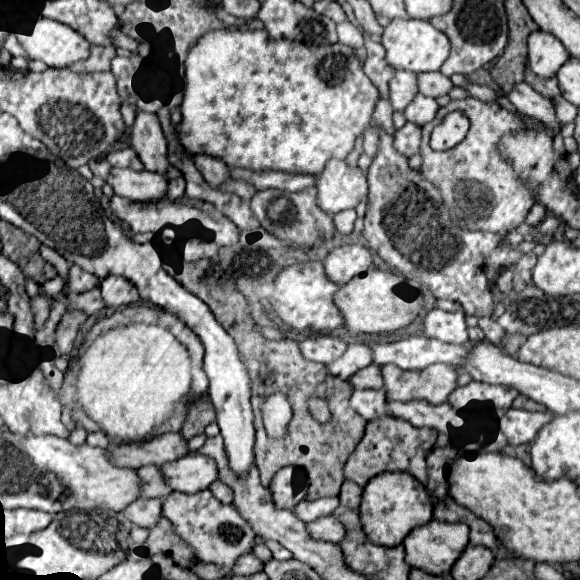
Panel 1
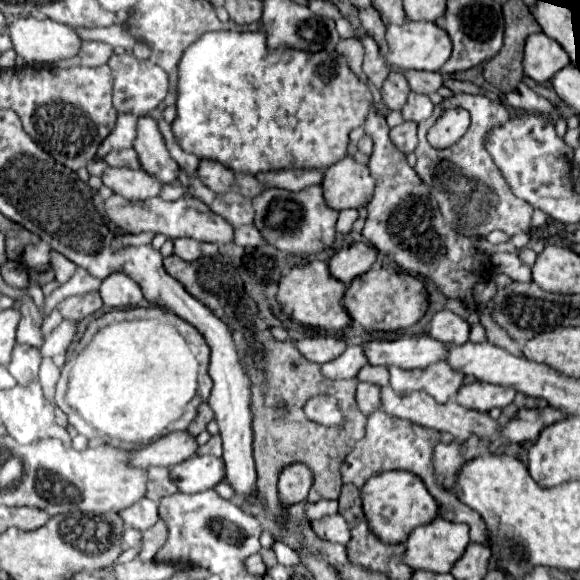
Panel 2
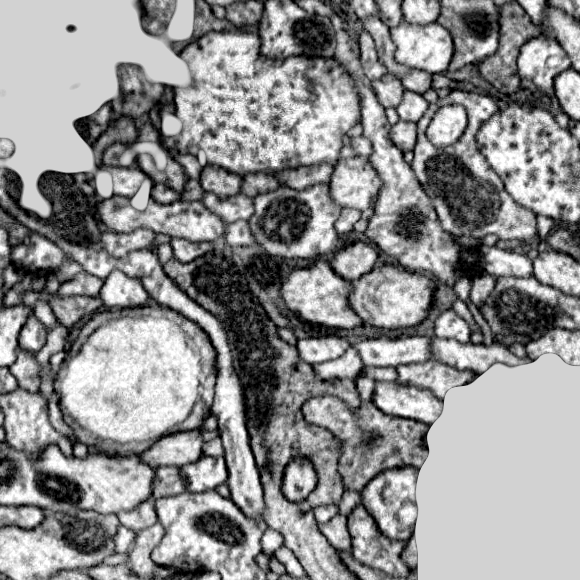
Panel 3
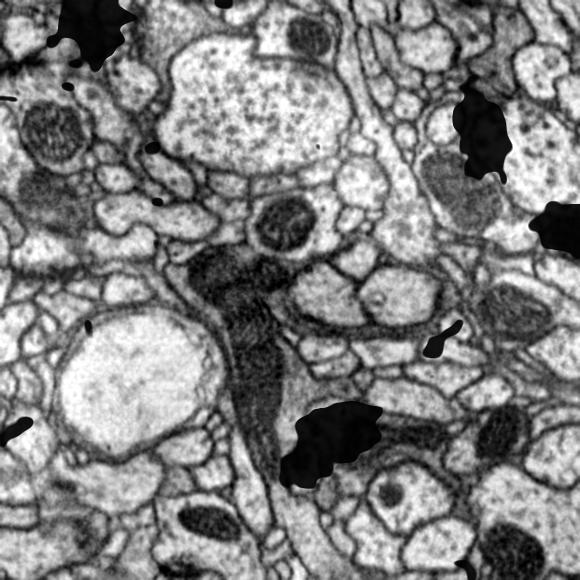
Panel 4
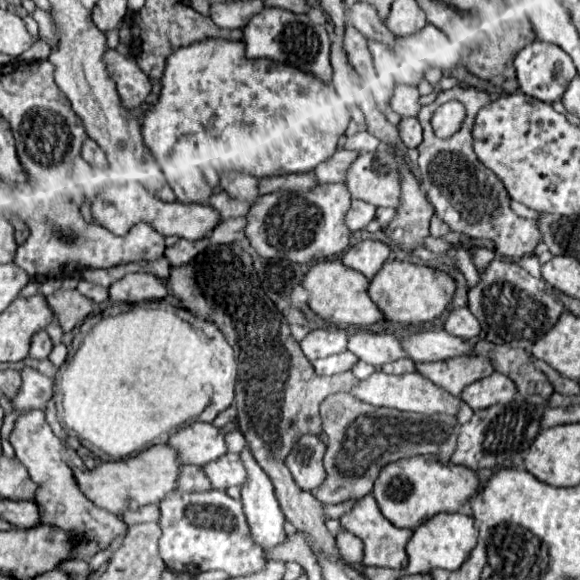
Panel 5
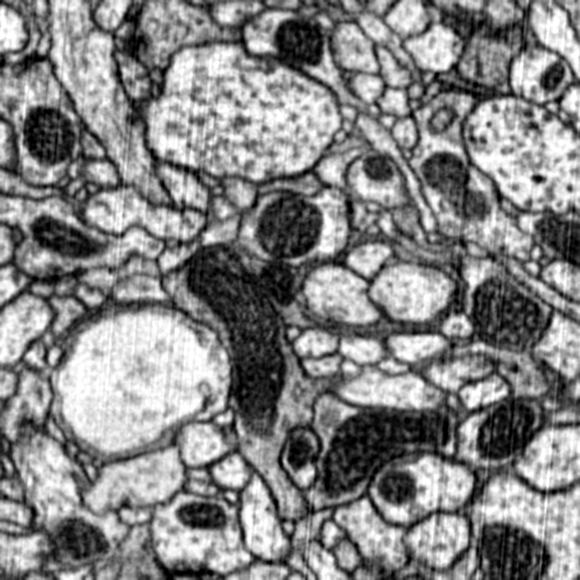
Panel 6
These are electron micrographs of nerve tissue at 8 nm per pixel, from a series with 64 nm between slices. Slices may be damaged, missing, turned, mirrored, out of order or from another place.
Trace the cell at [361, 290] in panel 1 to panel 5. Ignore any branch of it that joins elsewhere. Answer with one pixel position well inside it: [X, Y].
[407, 293]

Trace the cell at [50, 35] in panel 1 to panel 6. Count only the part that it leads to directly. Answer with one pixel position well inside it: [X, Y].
[8, 33]

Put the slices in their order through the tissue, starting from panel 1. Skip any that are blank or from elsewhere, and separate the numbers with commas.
1, 2, 3, 4, 5, 6

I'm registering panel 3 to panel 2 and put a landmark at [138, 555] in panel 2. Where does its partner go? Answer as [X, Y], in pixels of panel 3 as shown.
[138, 555]

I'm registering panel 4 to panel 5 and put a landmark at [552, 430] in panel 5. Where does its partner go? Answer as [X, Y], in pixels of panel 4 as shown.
[547, 432]

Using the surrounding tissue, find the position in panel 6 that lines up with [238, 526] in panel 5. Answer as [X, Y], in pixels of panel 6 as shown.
[233, 528]

